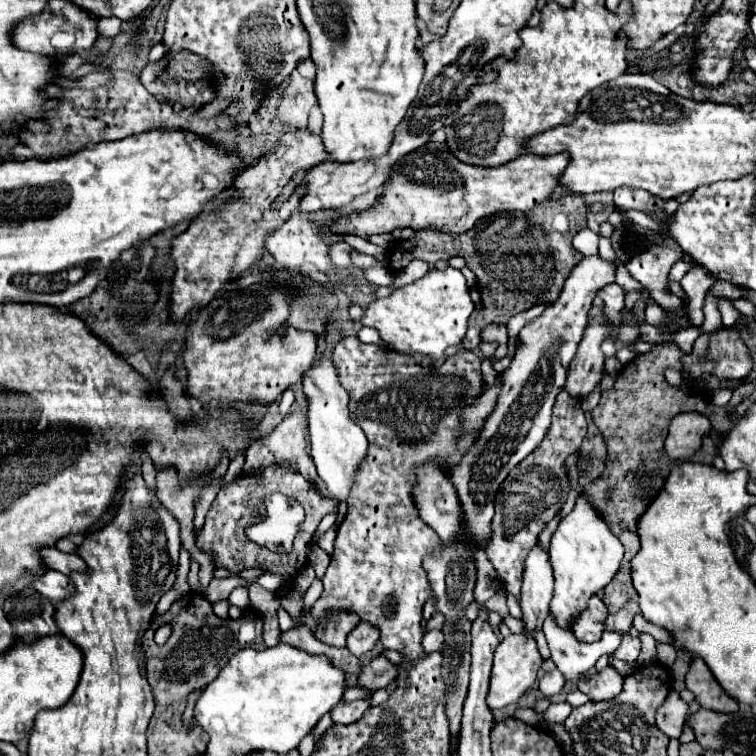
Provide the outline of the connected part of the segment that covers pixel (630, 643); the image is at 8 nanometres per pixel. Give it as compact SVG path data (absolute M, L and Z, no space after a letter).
M625 634L625 636L621 638L621 646L613 652L613 658L633 664L633 662L637 660L637 656L639 656L639 648L641 648L639 638L637 638L635 634Z

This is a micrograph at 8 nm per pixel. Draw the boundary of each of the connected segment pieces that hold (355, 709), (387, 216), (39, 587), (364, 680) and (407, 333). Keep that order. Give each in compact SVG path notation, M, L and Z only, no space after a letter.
M355 700L355 702L341 702L331 712L333 724L353 724L357 722L363 712L369 708L369 700Z
M429 142L393 166L389 184L383 184L379 204L363 212L341 214L341 218L337 218L329 230L335 234L355 234L361 238L385 234L393 228L433 228L439 232L461 234L487 214L501 210L531 210L535 204L549 198L551 190L557 186L557 176L567 164L569 154L561 152L555 156L523 154L517 158L517 162L509 162L509 166L481 168L457 160L445 142Z
M45 570L45 574L41 578L33 580L33 586L39 594L45 594L45 598L49 598L51 602L65 600L73 594L71 578L61 572L55 572L55 570Z
M377 656L371 660L371 664L363 666L357 678L357 686L365 688L367 692L375 692L379 688L387 688L397 676L397 666L391 664L385 656Z
M431 268L417 282L393 290L387 298L377 298L365 310L361 318L363 326L371 326L379 332L381 340L403 354L423 354L431 360L443 358L445 348L461 344L467 332L467 318L475 310L471 302L467 280L457 268Z

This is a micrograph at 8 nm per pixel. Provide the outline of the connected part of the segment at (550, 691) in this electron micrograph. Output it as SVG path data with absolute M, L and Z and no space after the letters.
M555 668L553 672L547 672L547 674L539 680L539 690L543 692L545 698L559 694L559 692L563 690L563 686L565 686L565 676L563 676L557 668Z

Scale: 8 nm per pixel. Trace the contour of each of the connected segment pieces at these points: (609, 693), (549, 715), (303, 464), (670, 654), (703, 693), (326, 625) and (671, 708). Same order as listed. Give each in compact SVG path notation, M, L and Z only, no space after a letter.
M607 666L601 672L583 674L577 680L577 688L591 700L611 700L621 692L621 686L623 676L613 666Z
M559 702L559 704L551 704L549 710L543 712L541 716L543 716L545 720L549 720L549 722L563 722L563 720L571 714L571 710L573 710L573 708L571 708L567 702Z
M297 408L293 414L285 416L285 420L267 436L263 438L257 438L249 450L245 452L245 466L243 470L251 476L259 476L265 466L271 466L271 464L291 464L291 466L297 466L299 472L309 480L309 482L315 482L317 480L317 472L315 472L315 464L311 460L311 456L305 452L305 432L307 432L307 412L305 408Z
M657 643L657 657L661 664L671 667L677 657L676 650L669 644Z
M697 656L691 662L691 670L685 678L687 688L695 694L695 700L701 704L701 708L709 708L715 712L737 712L739 704L725 694L725 690L719 686L715 676L711 674L709 666Z
M337 610L337 614L333 614L333 618L325 618L325 622L319 622L315 636L329 644L329 646L337 646L343 648L345 646L345 638L347 634L359 624L357 614L345 614L345 610Z
M671 690L663 706L657 710L657 728L665 732L669 738L679 738L687 716L689 716L687 702L681 700L679 692Z

